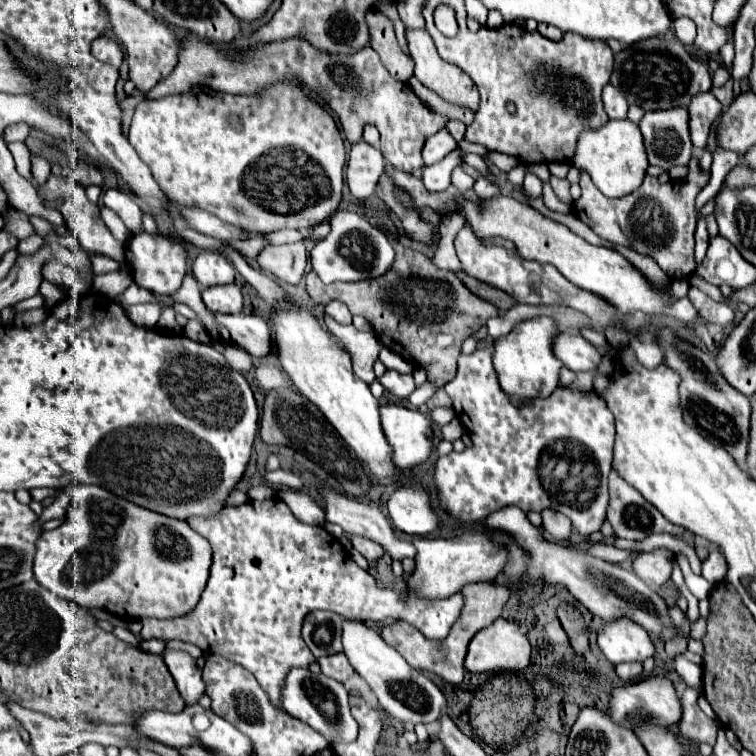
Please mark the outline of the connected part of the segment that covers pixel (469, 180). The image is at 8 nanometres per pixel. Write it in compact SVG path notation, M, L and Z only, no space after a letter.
M455 169L453 171L453 185L459 189L459 191L467 191L473 187L473 177L469 177L463 169Z

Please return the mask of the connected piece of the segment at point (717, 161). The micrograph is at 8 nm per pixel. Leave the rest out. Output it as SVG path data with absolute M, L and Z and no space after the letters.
M717 144L717 150L713 154L713 163L710 168L710 182L696 197L695 210L697 218L700 217L699 214L702 206L704 206L712 198L712 196L716 196L726 175L738 164L738 162L738 154L724 150Z

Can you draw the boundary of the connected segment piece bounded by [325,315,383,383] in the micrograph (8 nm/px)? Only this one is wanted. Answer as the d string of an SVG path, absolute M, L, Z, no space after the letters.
M325 315L327 331L333 333L351 353L353 361L353 373L363 379L365 383L373 383L373 363L377 361L377 355L381 351L381 341L377 341L373 331L357 331L353 325L341 325L333 317Z

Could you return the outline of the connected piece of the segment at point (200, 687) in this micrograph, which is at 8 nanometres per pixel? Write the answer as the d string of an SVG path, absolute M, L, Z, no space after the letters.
M165 649L161 653L161 657L163 657L167 669L171 671L185 703L187 705L197 703L197 699L205 691L205 683L201 679L201 669L197 667L195 659L187 651L175 651L175 649Z

